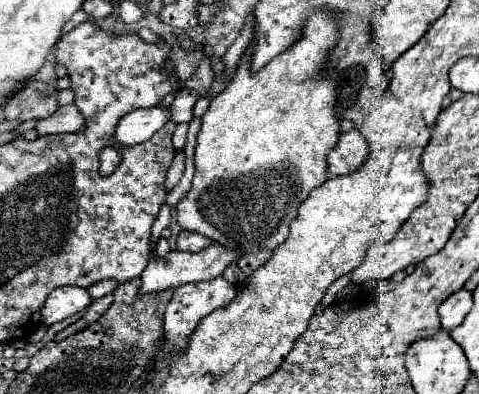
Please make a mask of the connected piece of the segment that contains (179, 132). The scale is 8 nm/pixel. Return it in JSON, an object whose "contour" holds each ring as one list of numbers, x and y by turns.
{"contour":[[177,124,172,137,172,144,176,151,182,151,185,147,189,124]]}

